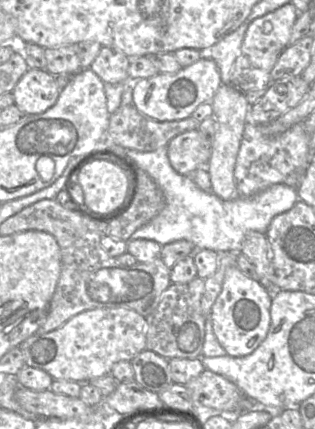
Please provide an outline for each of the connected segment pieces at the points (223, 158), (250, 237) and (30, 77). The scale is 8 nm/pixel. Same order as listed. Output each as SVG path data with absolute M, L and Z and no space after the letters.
M221 84L211 100L211 106L213 108L213 117L216 120L211 157L207 165L211 180L211 191L222 200L233 200L239 197L234 169L251 105L247 102L243 92L230 84Z
M249 232L242 245L242 251L254 265L258 281L267 289L273 288L273 263L271 249L264 233Z
M28 68L15 85L14 104L25 115L41 114L57 101L60 90L56 78L46 69Z

